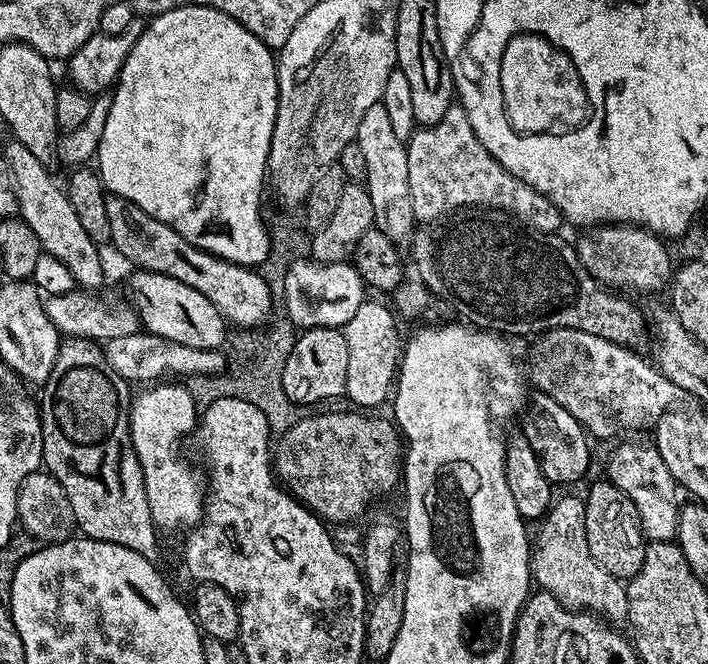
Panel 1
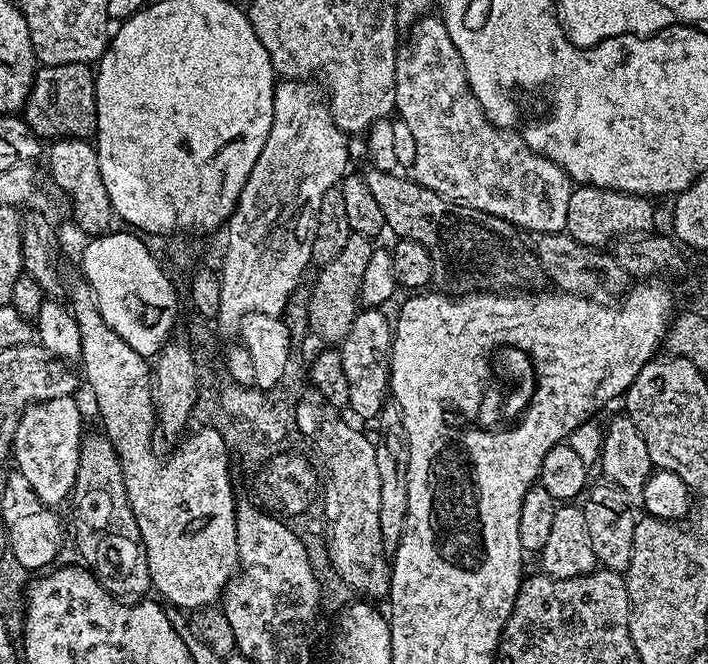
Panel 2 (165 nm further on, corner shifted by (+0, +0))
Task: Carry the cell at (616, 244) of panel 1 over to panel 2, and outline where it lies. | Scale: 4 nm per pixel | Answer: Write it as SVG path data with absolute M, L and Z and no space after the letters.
M581 184L573 187L570 194L564 231L586 246L603 249L621 238L651 233L655 209L656 204L647 196L635 196L629 192Z

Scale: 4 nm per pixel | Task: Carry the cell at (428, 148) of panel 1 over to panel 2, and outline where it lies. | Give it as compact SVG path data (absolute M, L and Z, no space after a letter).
M439 15L423 16L416 21L410 35L408 44L401 43L396 53L395 111L399 119L410 126L410 134L414 134L416 153L410 172L416 183L456 204L469 204L483 212L495 212L525 233L563 232L574 182L564 173L562 166L530 150L519 131L497 128L488 121L478 98L474 98L470 90L462 58L454 42L450 42L450 34L446 34L446 26Z

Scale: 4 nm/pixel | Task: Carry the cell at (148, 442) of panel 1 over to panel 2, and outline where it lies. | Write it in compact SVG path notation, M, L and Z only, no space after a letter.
M76 278L72 285L67 285L66 296L72 299L70 311L78 322L78 334L82 334L79 363L84 364L84 376L96 395L96 408L100 411L101 422L104 423L102 431L120 459L130 510L134 510L134 518L138 522L138 530L142 534L146 550L152 588L160 591L178 610L195 610L215 605L223 597L229 580L240 568L236 537L238 500L237 497L232 497L232 476L228 473L228 444L216 428L200 426L193 436L185 435L179 441L181 444L165 460L159 460L152 449L152 435L157 435L158 421L156 405L152 403L149 361L144 361L147 359L141 353L130 350L130 346L126 346L126 342L122 342L122 338L114 334L114 330L104 325L92 291L83 278Z

